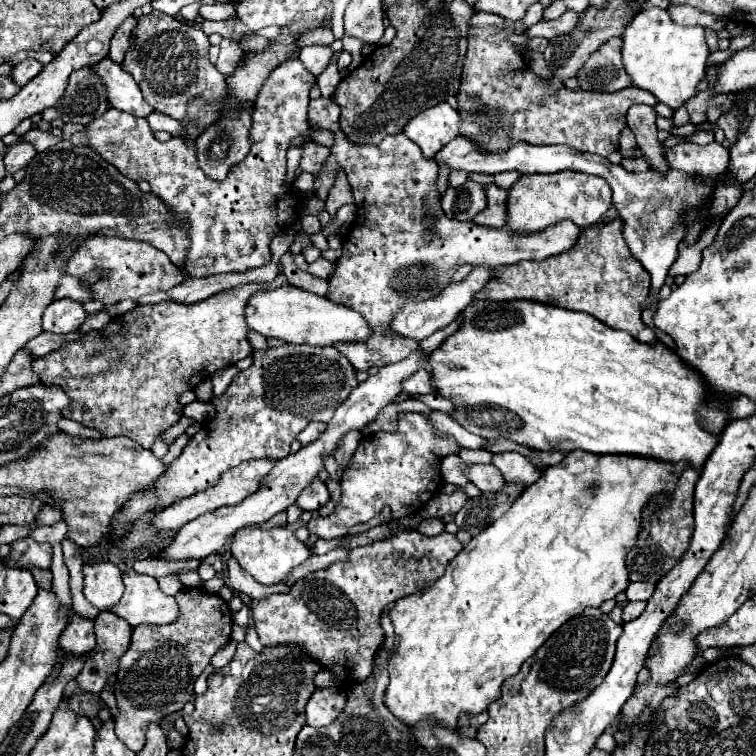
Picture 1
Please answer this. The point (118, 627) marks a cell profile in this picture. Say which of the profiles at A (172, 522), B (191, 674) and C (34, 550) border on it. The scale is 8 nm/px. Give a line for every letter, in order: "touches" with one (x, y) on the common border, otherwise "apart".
A: apart
B: touches (122, 655)
C: apart

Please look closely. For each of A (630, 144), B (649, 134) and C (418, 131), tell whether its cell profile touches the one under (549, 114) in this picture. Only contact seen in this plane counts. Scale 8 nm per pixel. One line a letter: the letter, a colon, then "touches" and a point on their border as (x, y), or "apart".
A: touches (619, 137)
B: touches (632, 105)
C: touches (461, 121)

